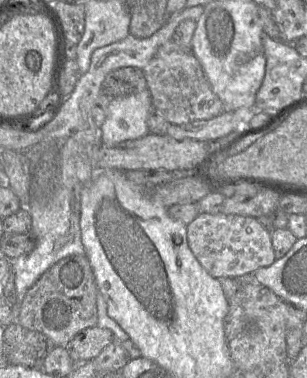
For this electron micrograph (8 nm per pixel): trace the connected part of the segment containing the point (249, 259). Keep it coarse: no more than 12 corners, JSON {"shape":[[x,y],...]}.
{"shape":[[199,213],[190,249],[215,278],[276,260],[257,218]]}

